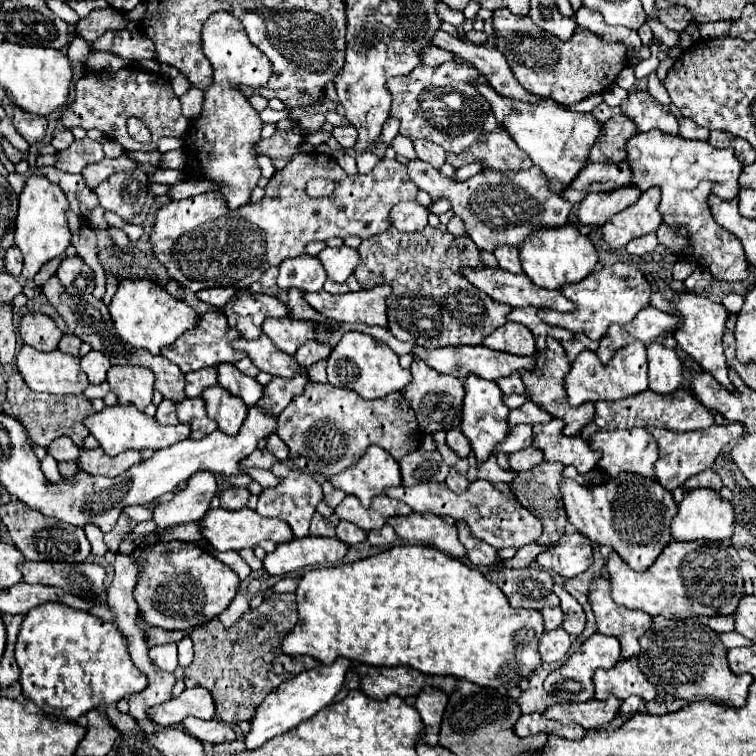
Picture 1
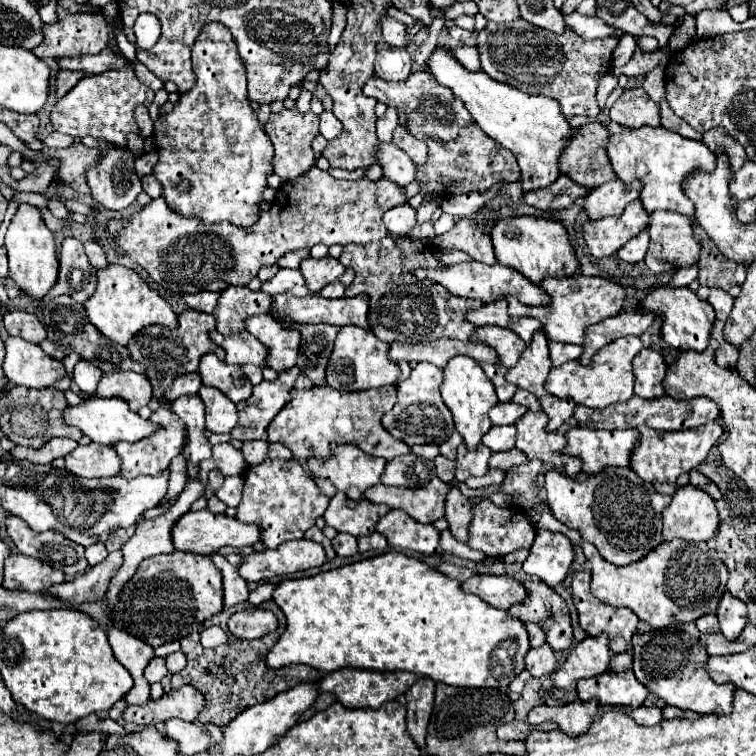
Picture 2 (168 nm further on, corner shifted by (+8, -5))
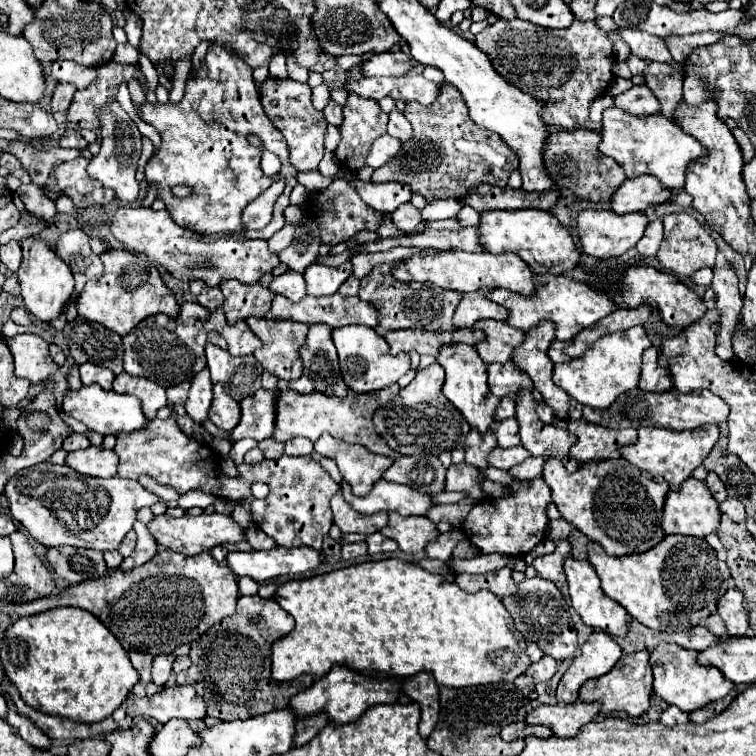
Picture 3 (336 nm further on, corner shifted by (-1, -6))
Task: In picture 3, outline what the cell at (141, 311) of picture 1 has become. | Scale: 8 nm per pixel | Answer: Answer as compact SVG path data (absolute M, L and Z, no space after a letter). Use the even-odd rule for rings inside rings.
M108 249L100 255L100 259L104 263L104 277L98 281L88 281L84 293L78 297L78 313L82 317L124 337L150 315L164 313L168 317L176 317L180 313L180 305L148 257L140 257L128 249Z

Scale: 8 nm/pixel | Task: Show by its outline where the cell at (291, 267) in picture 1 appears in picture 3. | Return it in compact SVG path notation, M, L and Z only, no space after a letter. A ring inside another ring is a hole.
M288 271L288 273L282 273L280 277L274 277L274 281L270 283L270 289L274 293L288 297L290 301L302 301L302 297L306 295L306 281L300 273Z

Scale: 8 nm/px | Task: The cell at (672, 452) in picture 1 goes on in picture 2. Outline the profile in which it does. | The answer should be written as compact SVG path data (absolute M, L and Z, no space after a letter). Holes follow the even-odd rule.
M715 422L699 426L699 428L691 428L687 432L659 432L653 428L637 428L641 434L641 442L637 448L633 448L631 452L631 468L649 484L653 484L653 488L661 494L673 494L677 490L677 478L683 472L691 472L693 468L697 468L705 456L709 454L709 450L713 448L713 444L719 440L719 436L723 434L723 428Z

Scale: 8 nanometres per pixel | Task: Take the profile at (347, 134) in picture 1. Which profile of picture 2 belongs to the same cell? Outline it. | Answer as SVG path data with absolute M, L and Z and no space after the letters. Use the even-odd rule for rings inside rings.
M323 110L319 118L321 118L321 134L323 134L327 140L333 140L335 136L339 136L339 132L341 132L341 122L335 118L333 112Z

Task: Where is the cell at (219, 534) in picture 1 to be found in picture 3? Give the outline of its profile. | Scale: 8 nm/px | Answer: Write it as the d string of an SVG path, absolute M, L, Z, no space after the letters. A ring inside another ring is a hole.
M212 513L212 515L198 515L198 517L192 517L192 515L182 515L178 519L174 517L168 517L168 515L156 515L150 523L148 523L148 529L150 533L154 535L154 539L176 551L176 553L182 553L182 555L188 555L188 557L194 557L194 555L200 555L200 553L210 553L212 547L216 545L224 545L224 543L238 543L242 539L246 539L244 535L244 529L228 515L220 515L220 513Z

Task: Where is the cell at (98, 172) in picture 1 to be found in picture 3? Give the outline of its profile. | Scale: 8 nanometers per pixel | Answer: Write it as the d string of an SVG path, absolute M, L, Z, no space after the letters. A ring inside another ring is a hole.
M76 157L74 161L60 163L54 169L56 183L64 195L68 195L76 207L88 207L88 205L106 205L114 199L114 193L110 189L104 189L98 181L94 181L86 165L90 159Z

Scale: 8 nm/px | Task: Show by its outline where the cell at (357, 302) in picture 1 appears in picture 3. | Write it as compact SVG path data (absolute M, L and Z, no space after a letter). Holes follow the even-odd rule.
M340 293L328 295L328 297L304 297L300 303L292 303L284 295L274 295L272 299L272 309L266 315L268 319L288 319L288 321L300 321L300 323L326 323L330 327L344 327L352 323L376 327L378 325L378 313L376 309L368 303L362 301L360 297L344 297Z

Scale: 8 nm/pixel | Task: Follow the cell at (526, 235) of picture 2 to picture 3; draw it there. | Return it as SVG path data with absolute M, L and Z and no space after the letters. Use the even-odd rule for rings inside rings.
M536 209L488 211L482 213L482 221L478 227L480 227L480 243L484 245L486 251L494 255L514 253L522 257L536 275L542 273L562 275L572 271L580 263L580 253L570 237L570 231L550 211L536 211Z

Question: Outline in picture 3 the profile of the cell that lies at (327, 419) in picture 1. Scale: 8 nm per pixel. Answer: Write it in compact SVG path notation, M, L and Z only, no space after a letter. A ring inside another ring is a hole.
M398 383L390 385L388 389L380 389L376 393L356 393L356 391L348 389L344 399L330 397L330 395L320 393L320 391L296 393L292 389L286 389L280 395L280 405L278 405L278 411L276 411L276 433L272 437L276 441L280 441L280 443L286 443L286 441L290 441L294 437L308 437L314 443L322 433L330 433L336 439L342 439L346 443L364 445L372 453L386 455L392 461L396 461L402 455L388 447L384 437L376 431L376 427L372 423L372 415L376 413L378 407L386 405L398 393L400 393L400 385Z

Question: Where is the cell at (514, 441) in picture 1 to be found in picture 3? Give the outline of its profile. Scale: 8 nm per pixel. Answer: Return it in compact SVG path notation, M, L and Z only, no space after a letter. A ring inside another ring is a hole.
M504 419L500 423L494 423L492 427L496 439L498 439L498 445L508 449L508 447L514 447L514 445L520 445L520 435L518 435L518 421L516 419Z

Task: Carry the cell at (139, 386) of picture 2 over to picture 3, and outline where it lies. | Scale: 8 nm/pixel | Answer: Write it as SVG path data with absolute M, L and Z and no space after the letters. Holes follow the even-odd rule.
M128 373L116 375L116 379L112 383L112 391L136 395L142 401L142 411L144 411L146 419L154 419L156 411L160 407L166 407L166 403L168 403L164 387L160 387L158 383L154 383L146 377L132 377Z

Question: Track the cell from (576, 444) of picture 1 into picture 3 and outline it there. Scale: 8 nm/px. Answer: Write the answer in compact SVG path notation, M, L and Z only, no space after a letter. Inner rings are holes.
M518 393L518 409L516 419L520 425L520 437L522 445L532 453L532 457L544 457L544 459L560 459L570 471L576 471L580 463L572 457L568 457L568 449L576 441L572 433L566 429L544 425L536 413L536 401L530 393Z

